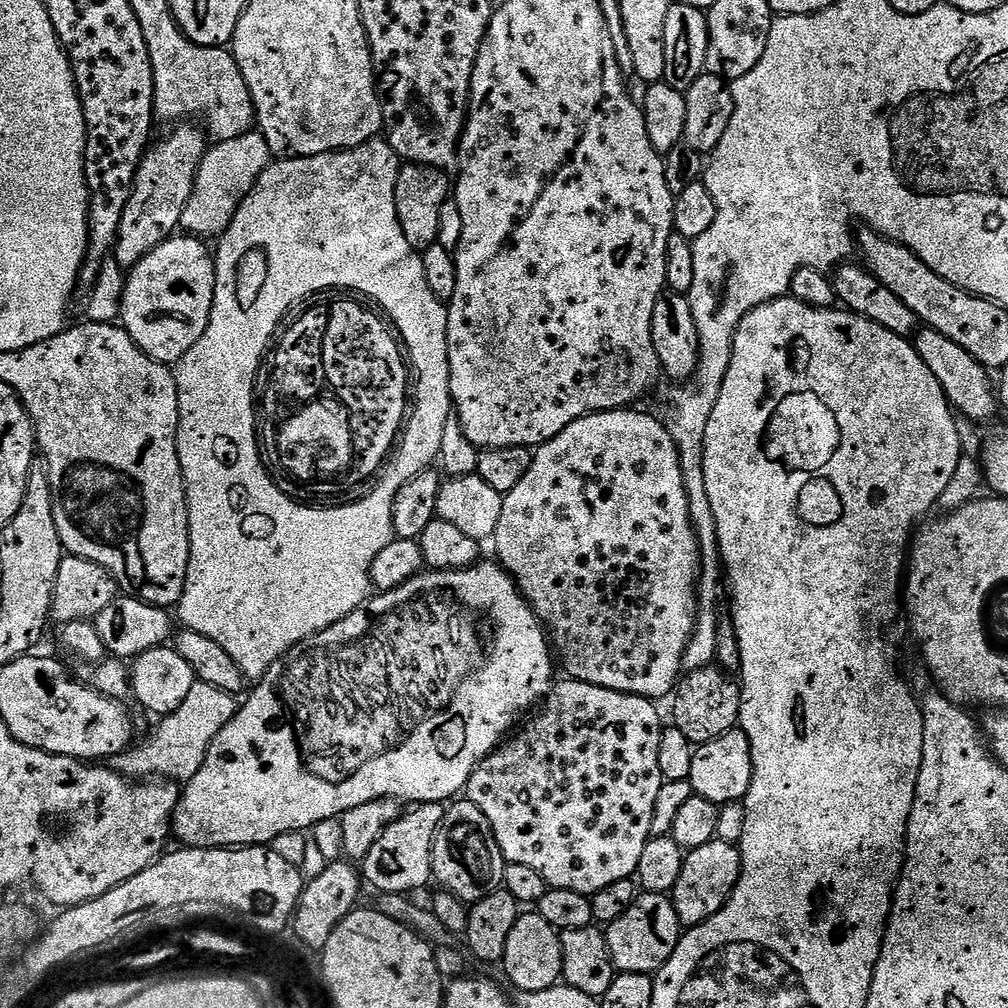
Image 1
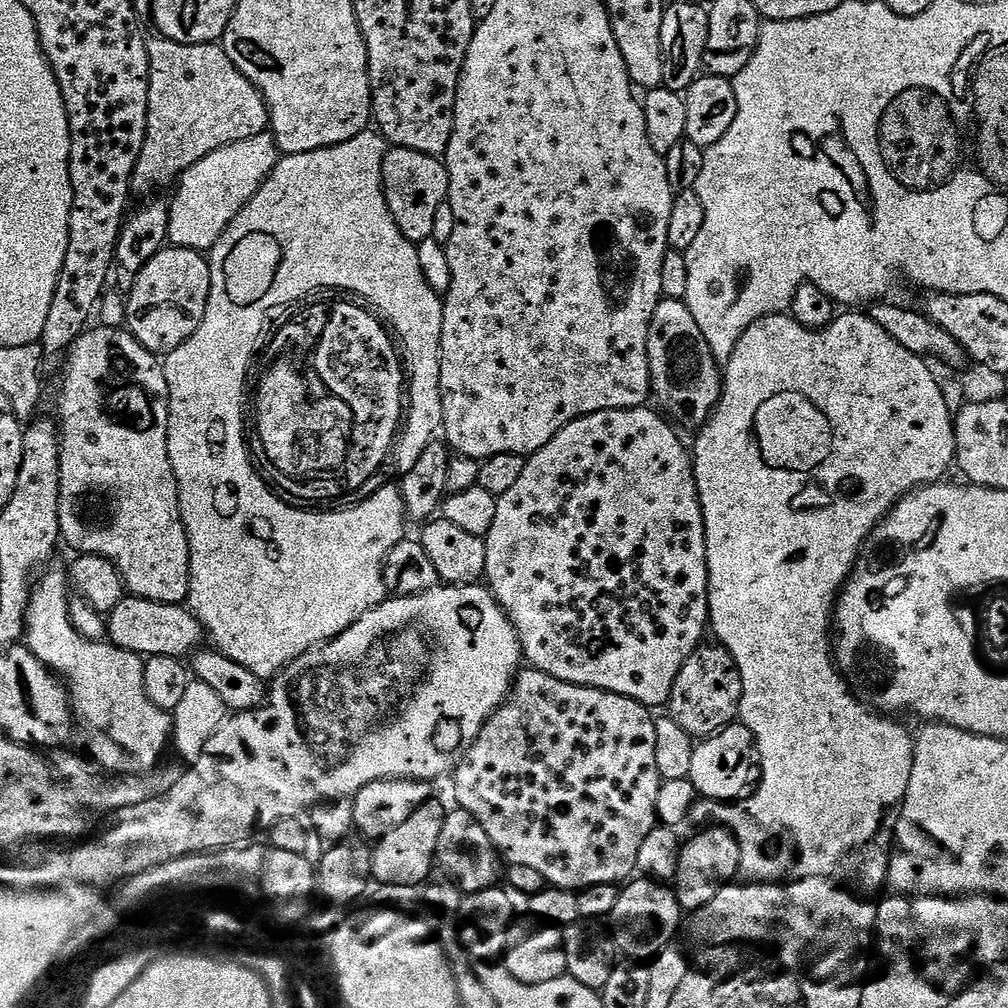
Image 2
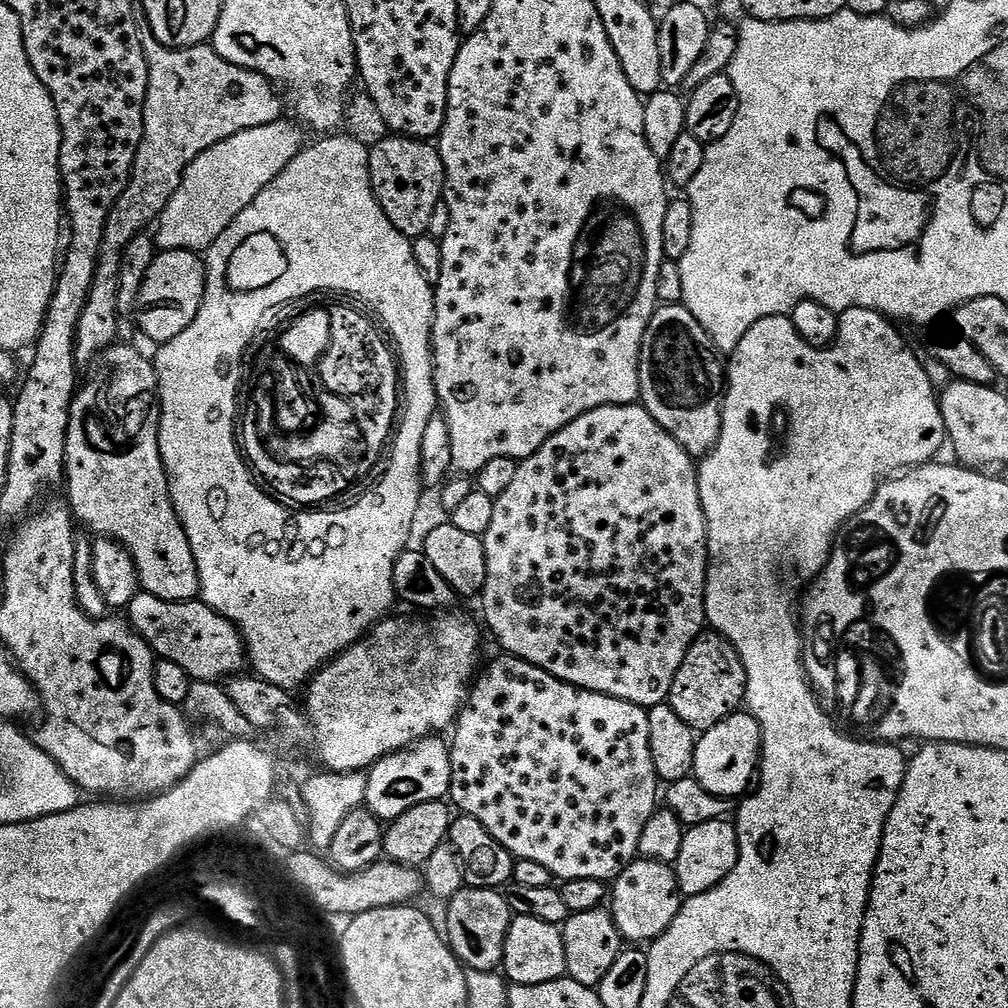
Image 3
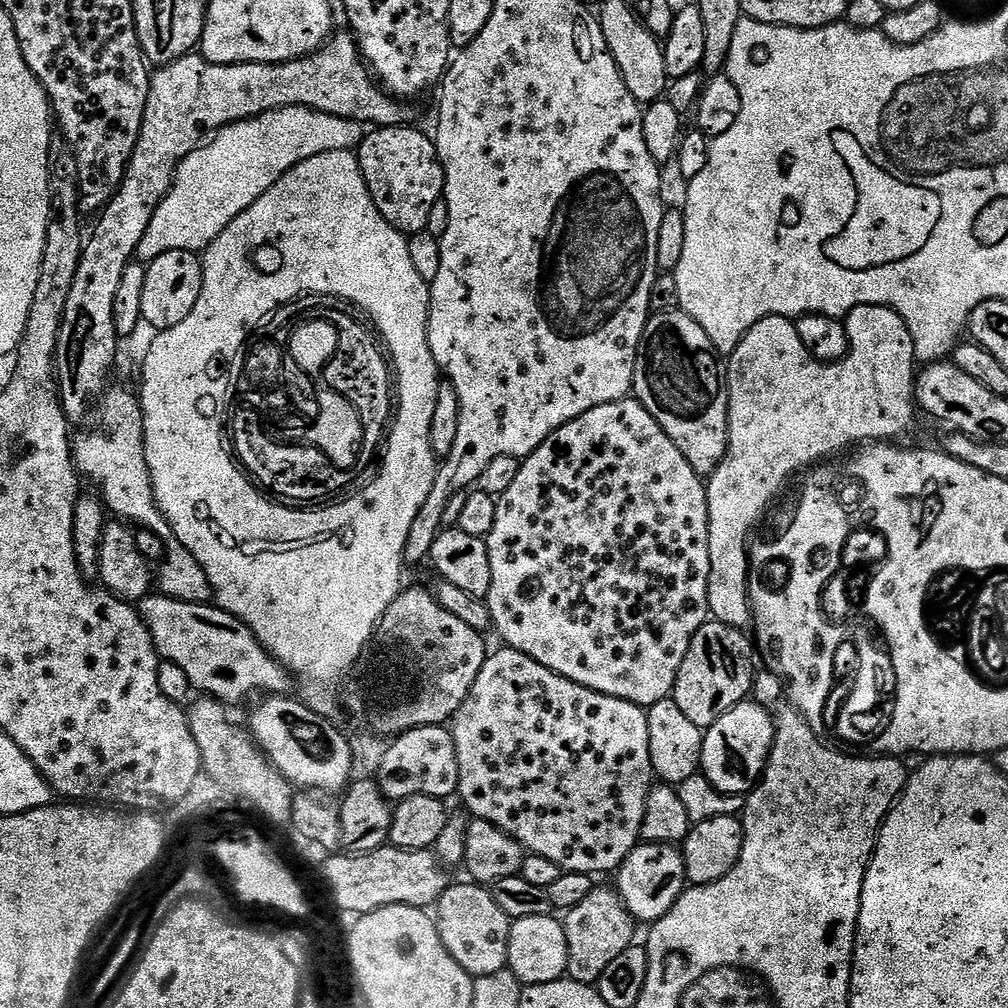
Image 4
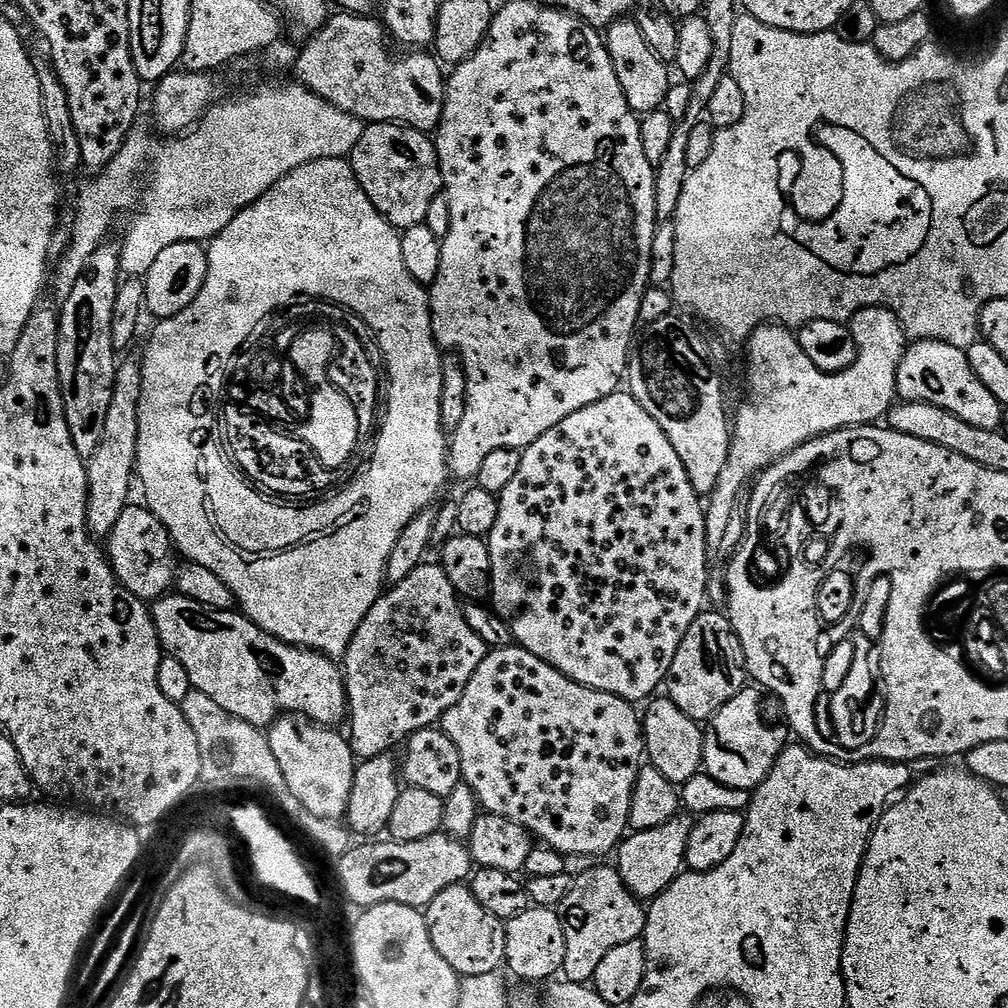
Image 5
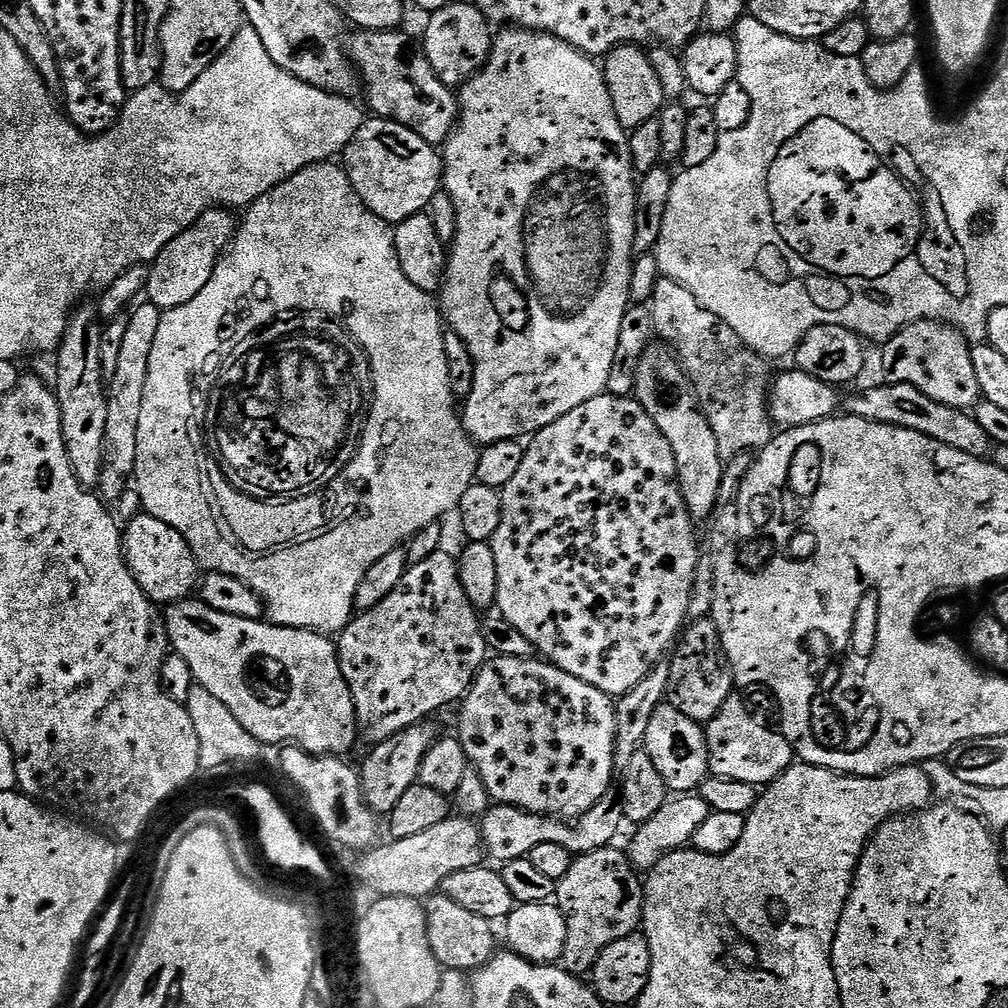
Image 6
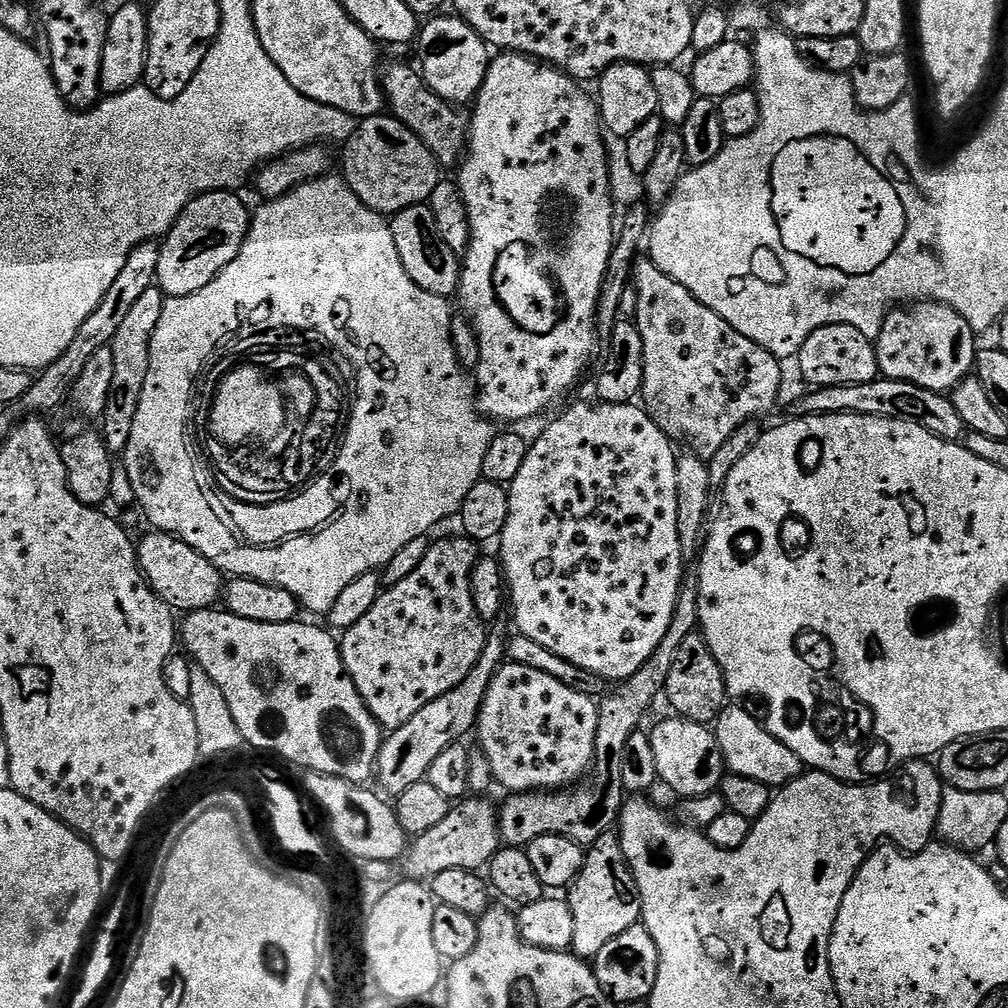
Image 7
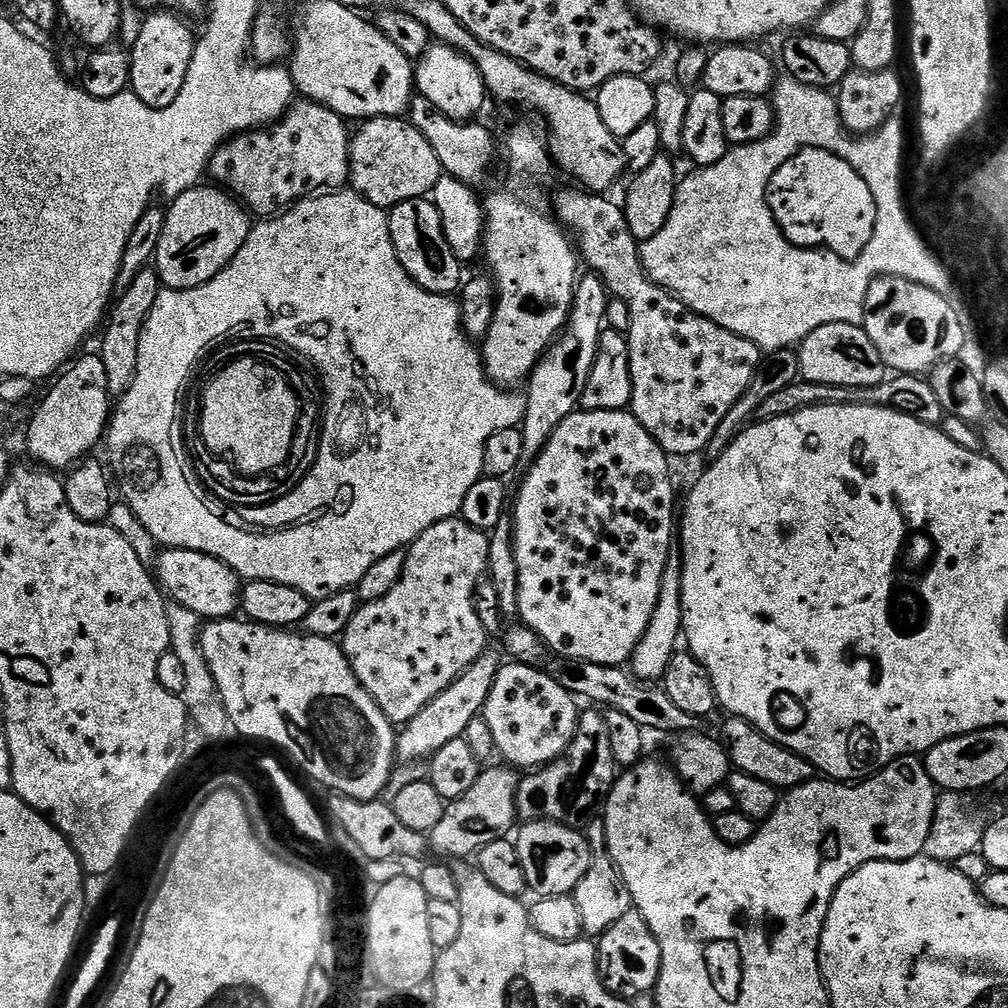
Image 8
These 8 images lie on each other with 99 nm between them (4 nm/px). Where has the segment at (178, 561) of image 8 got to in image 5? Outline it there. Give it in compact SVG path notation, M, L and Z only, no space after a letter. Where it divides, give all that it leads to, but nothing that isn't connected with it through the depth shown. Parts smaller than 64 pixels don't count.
M129 503L128 508L122 510L114 530L110 530L106 538L106 555L118 582L130 590L130 594L145 602L155 602L161 596L169 595L175 585L178 556L166 526L158 522L150 509L137 504Z

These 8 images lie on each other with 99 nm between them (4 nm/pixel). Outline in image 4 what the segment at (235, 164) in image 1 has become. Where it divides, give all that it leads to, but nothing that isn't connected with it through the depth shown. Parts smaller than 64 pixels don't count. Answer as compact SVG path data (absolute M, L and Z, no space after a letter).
M279 108L237 124L228 124L215 133L203 146L194 149L186 159L176 166L176 177L172 180L172 188L166 198L154 210L154 218L150 218L150 226L146 226L146 234L142 234L142 242L138 242L135 259L150 262L170 250L186 250L187 252L203 253L204 249L238 218L278 178L282 178L295 164L306 158L314 158L314 154L342 150L351 152L359 149L361 140L366 135L365 125L350 118L338 118L334 114L319 112L313 108Z

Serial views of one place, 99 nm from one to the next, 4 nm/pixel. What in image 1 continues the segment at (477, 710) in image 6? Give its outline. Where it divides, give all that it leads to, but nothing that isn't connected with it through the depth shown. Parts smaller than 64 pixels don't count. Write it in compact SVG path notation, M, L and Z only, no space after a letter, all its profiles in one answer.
M564 678L564 681L559 684L560 681L547 696L543 697L542 703L535 709L536 716L527 717L528 725L524 729L521 727L515 734L509 735L500 747L493 750L474 770L474 774L470 774L466 799L474 802L474 806L478 806L482 814L486 814L486 822L490 822L490 830L507 863L530 866L530 870L542 874L549 888L574 890L578 894L591 898L598 890L606 890L606 886L614 882L622 882L637 875L642 850L652 836L650 821L654 818L654 802L658 799L658 790L662 790L665 781L662 770L658 766L658 746L662 742L664 728L662 723L660 724L660 712L656 709L659 707L645 696L631 696L625 692L594 686L571 678Z

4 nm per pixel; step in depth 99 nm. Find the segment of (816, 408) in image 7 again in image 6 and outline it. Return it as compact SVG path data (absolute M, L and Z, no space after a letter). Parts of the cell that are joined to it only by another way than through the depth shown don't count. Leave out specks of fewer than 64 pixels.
M880 382L877 388L854 393L845 404L843 401L842 408L849 416L866 418L870 422L889 424L906 430L918 430L918 434L926 434L946 446L954 446L954 450L962 450L962 454L984 458L994 448L992 439L986 434L986 430L982 430L982 426L978 426L971 411L934 402L934 398L922 394L922 390L909 384Z

